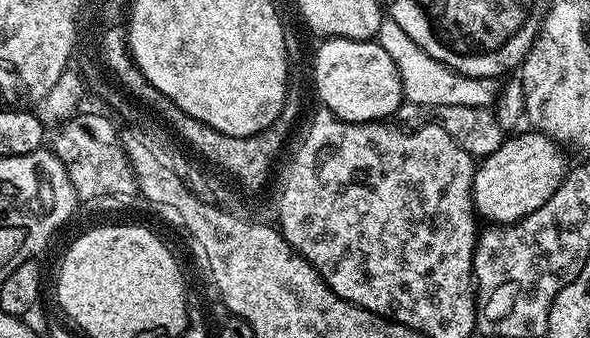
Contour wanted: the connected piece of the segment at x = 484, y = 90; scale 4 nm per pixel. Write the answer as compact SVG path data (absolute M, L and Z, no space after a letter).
M382 18L375 42L384 49L387 57L391 57L391 61L395 61L395 69L399 69L401 78L401 93L406 100L417 102L419 105L471 106L488 109L496 104L499 96L499 83L496 78L472 79L470 75L458 75L447 64L435 61L435 57L431 57L423 48L415 45L415 41L411 41L411 37L407 37L407 33L403 33L403 29L399 29L399 25L395 25L393 19Z

